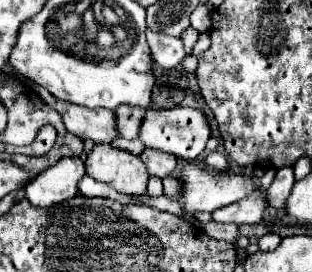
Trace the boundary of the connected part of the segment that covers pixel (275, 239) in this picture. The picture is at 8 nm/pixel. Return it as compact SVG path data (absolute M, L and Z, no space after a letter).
M267 233L267 235L259 237L259 249L261 251L275 251L279 241L281 241L281 237L277 233Z

